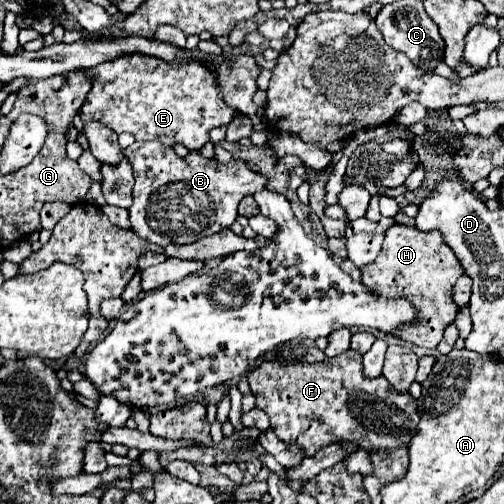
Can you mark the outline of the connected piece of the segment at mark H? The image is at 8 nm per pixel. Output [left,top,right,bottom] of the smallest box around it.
[360,225,464,349]

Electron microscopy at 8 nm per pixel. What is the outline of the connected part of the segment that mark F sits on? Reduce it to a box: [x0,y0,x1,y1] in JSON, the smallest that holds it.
[248,349,418,455]

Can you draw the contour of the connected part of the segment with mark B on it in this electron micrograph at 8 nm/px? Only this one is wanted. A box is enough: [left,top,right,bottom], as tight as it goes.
[124,141,268,247]

